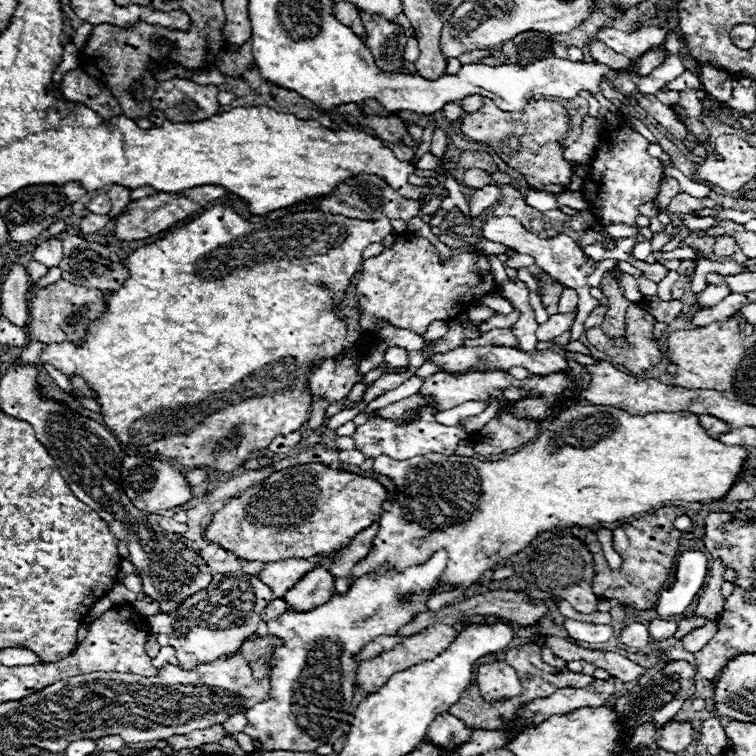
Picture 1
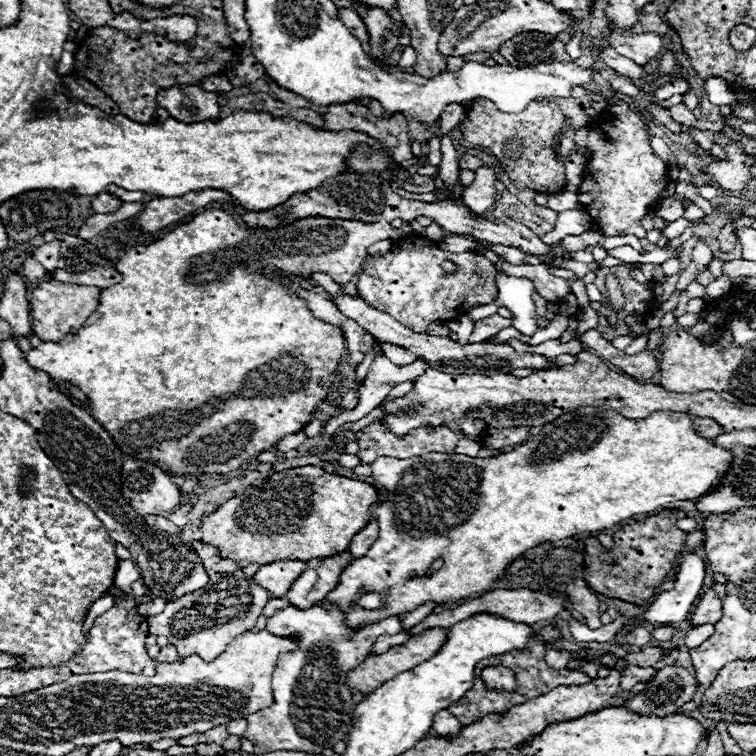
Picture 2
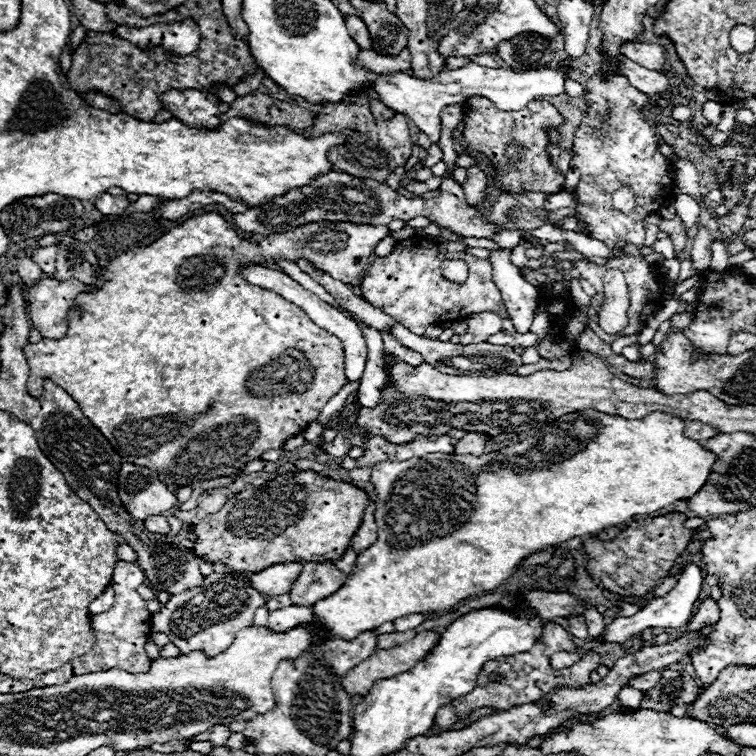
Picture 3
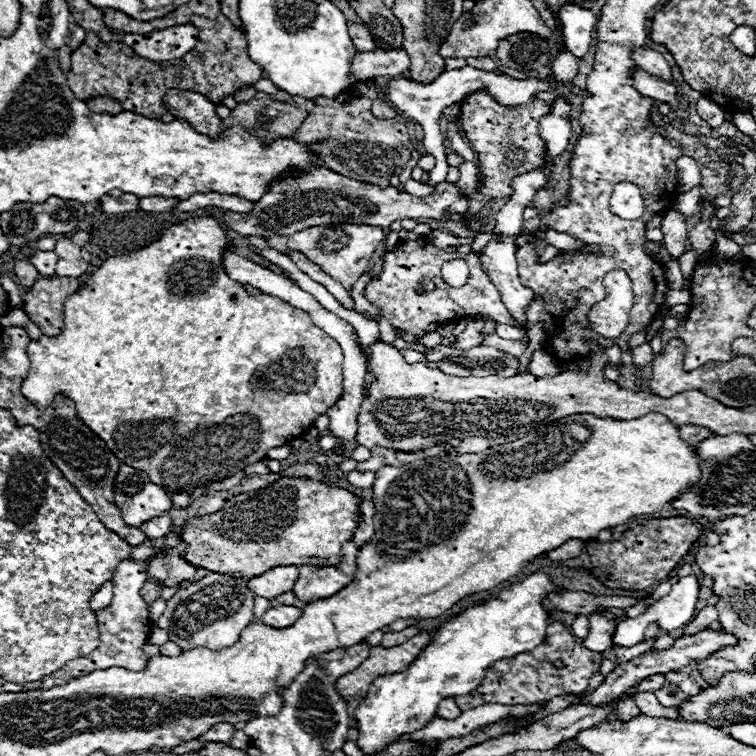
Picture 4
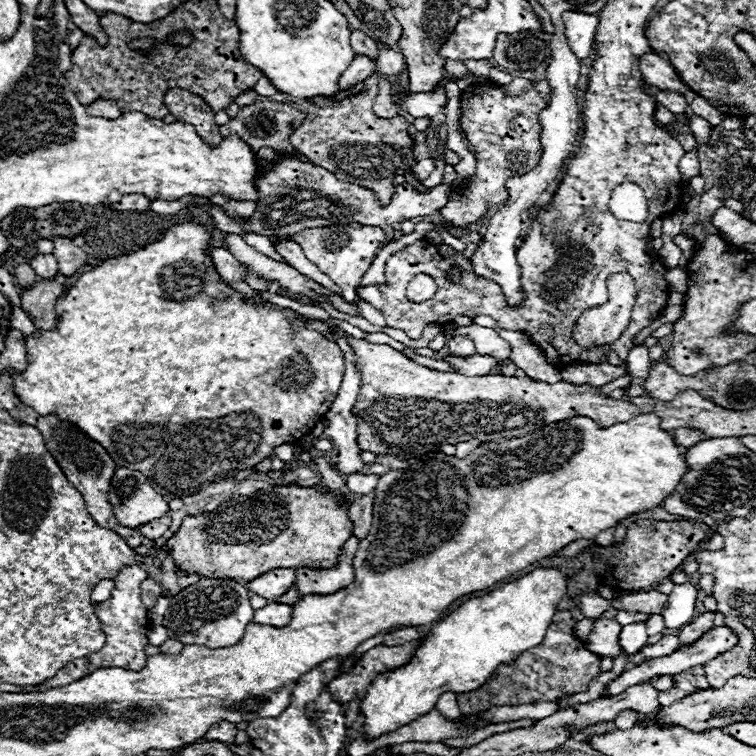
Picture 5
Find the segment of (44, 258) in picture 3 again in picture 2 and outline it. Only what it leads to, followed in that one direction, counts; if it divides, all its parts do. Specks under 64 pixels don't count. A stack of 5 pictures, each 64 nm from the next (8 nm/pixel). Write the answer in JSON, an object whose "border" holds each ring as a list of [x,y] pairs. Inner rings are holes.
{"border":[[[52,240],[52,242],[46,242],[46,244],[38,246],[34,250],[32,258],[36,262],[40,262],[48,272],[56,270],[56,262],[60,260],[60,240]]]}

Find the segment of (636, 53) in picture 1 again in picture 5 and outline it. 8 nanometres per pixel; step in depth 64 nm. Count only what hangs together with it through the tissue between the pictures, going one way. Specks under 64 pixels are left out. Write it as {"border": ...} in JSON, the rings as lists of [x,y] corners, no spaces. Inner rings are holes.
{"border":[[[648,52],[644,54],[644,58],[640,58],[640,72],[648,84],[660,86],[660,90],[676,90],[680,94],[688,90],[688,86],[678,80],[672,64],[654,52]]]}

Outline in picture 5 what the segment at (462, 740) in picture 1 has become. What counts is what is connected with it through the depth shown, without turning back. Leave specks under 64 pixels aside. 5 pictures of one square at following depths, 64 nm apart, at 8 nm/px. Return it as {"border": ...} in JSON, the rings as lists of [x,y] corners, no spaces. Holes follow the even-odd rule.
{"border":[[[442,694],[442,698],[438,698],[438,702],[436,702],[436,710],[450,720],[462,716],[458,702],[456,702],[456,694]]]}

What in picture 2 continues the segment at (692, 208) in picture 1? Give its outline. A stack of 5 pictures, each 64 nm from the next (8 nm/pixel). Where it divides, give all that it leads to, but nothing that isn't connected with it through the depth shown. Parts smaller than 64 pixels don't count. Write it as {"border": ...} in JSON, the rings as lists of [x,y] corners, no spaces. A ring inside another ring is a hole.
{"border":[[[674,194],[672,198],[660,202],[660,206],[656,206],[656,216],[666,218],[666,220],[676,220],[680,216],[684,216],[684,200],[688,200],[682,194]]]}

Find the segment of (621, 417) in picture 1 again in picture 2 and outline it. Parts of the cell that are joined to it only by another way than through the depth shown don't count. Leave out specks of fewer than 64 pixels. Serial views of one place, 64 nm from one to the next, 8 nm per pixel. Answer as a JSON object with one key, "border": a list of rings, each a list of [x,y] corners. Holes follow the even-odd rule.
{"border":[[[580,406],[562,414],[552,424],[534,428],[528,442],[492,458],[470,458],[462,454],[426,454],[408,458],[408,462],[378,458],[372,462],[372,476],[382,488],[382,500],[374,510],[380,526],[378,538],[366,556],[354,560],[340,574],[338,586],[326,596],[322,606],[334,602],[342,604],[348,608],[346,624],[356,628],[394,614],[408,614],[426,600],[448,604],[474,592],[490,590],[506,566],[528,548],[580,532],[604,530],[630,516],[656,512],[668,502],[702,498],[722,484],[732,460],[732,450],[698,436],[692,416],[684,412],[654,412],[646,418],[632,420],[614,410],[600,410],[596,406]],[[438,556],[444,558],[444,566],[434,576],[406,580],[410,572],[422,574]],[[360,588],[386,592],[388,608],[372,612],[350,608],[348,604],[356,600]]]}

